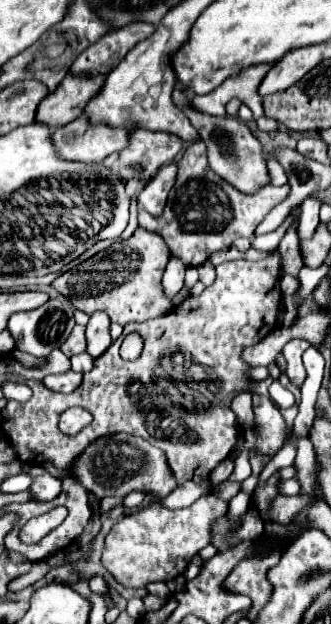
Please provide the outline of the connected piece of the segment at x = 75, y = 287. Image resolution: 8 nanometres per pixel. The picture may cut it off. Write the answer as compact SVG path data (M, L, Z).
M139 228L129 240L123 240L121 246L123 246L121 250L113 248L113 258L109 256L107 264L105 262L97 264L97 260L91 260L91 266L95 268L87 272L79 268L69 270L53 282L53 288L67 298L75 298L77 310L89 316L101 310L111 318L111 322L117 322L121 326L125 326L127 322L145 322L147 318L167 314L173 308L173 300L165 296L161 286L163 270L171 258L165 240L157 232L147 232Z

